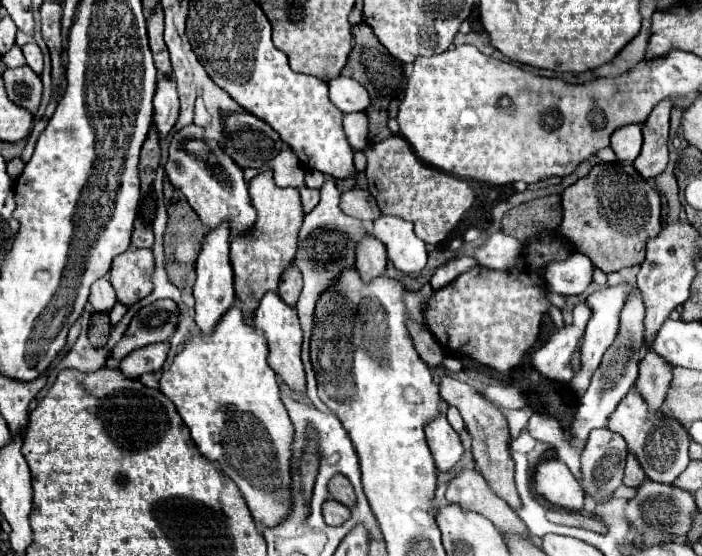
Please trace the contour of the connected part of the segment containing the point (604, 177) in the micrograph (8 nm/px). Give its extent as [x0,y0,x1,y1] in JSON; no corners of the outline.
[559,162,661,272]

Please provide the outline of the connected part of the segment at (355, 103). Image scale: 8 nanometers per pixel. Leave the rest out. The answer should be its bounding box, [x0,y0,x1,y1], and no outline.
[329,76,371,114]

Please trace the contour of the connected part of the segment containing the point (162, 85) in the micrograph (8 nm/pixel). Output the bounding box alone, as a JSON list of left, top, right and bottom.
[153,76,179,138]

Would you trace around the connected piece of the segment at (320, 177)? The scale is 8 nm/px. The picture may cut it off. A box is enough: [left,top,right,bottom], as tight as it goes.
[305,170,324,190]

